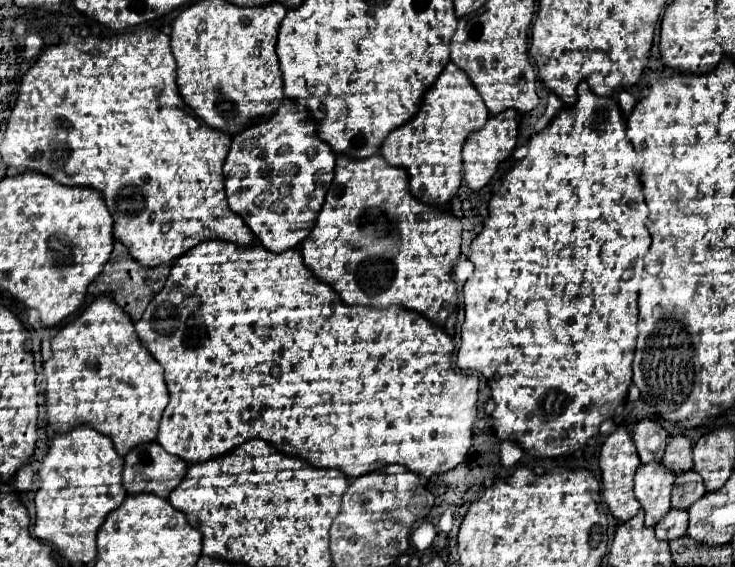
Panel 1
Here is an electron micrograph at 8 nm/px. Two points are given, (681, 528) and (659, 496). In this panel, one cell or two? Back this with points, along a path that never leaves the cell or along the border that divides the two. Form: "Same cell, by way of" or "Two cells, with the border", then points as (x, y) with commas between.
Two cells, with the border (654, 528), (654, 526), (657, 525), (657, 523), (659, 523), (659, 521), (665, 516), (665, 513), (668, 513), (669, 509), (672, 507)

